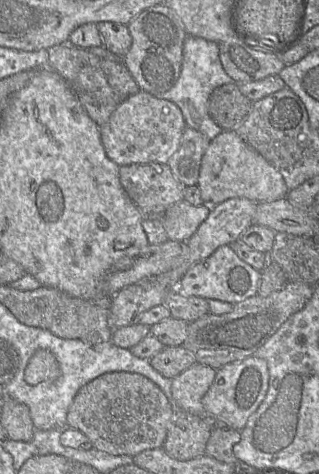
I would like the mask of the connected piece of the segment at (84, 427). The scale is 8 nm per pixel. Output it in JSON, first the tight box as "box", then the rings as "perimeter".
{"box":[67,372,175,455],"perimeter":[[[109,372],[84,385],[67,414],[67,426],[85,434],[93,448],[111,455],[135,455],[161,448],[175,408],[163,391],[138,373]]]}

